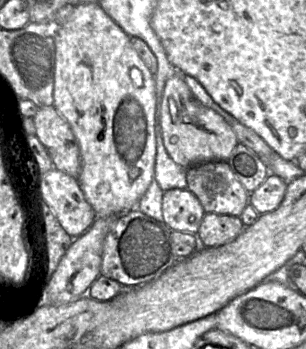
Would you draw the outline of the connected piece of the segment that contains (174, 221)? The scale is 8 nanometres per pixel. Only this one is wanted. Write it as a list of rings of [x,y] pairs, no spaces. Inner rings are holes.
[[[169,189],[162,197],[163,222],[172,231],[197,234],[205,212],[196,196],[188,189]]]

